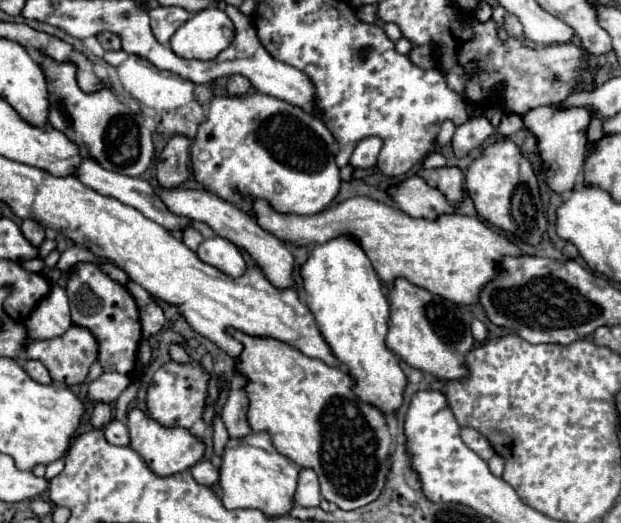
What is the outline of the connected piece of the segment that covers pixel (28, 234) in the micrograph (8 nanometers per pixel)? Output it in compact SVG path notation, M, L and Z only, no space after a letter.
M25 219L21 223L21 231L23 231L23 237L29 243L35 243L35 247L39 247L45 241L45 229L37 221L33 221L33 219Z

